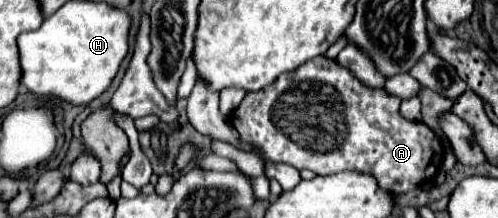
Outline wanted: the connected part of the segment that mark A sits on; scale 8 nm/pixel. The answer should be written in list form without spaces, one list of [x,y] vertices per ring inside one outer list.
[[[325,55],[313,57],[291,73],[281,73],[271,85],[249,91],[229,121],[241,141],[253,145],[261,157],[273,163],[289,163],[297,169],[311,169],[317,175],[333,175],[341,171],[371,173],[383,191],[393,195],[407,193],[417,185],[433,179],[439,171],[443,145],[433,131],[419,121],[409,121],[399,113],[401,99],[385,89],[369,89],[347,67]]]

